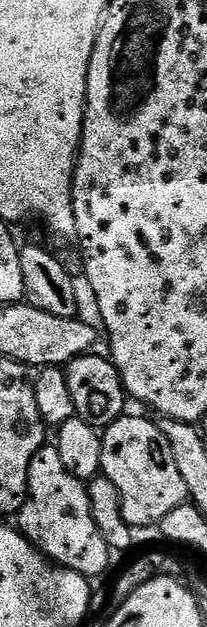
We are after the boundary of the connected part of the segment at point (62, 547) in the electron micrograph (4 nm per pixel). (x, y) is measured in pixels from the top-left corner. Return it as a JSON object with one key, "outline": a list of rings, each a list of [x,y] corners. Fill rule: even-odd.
{"outline":[[[57,445],[42,446],[32,456],[26,485],[28,497],[20,511],[20,529],[51,562],[95,580],[109,568],[112,551],[104,536],[100,536],[100,528],[96,528],[86,487],[83,479],[64,468]]]}

